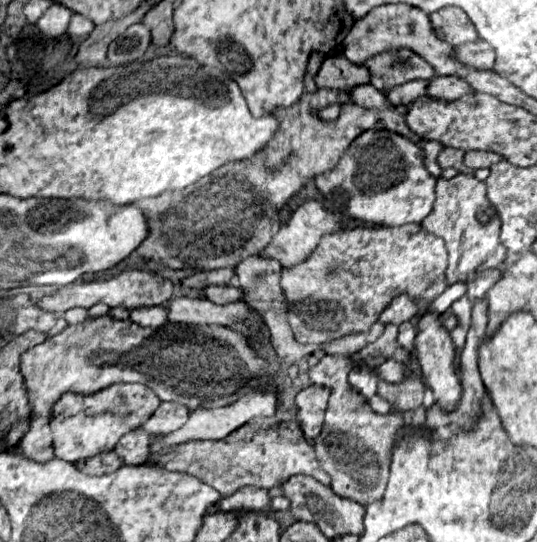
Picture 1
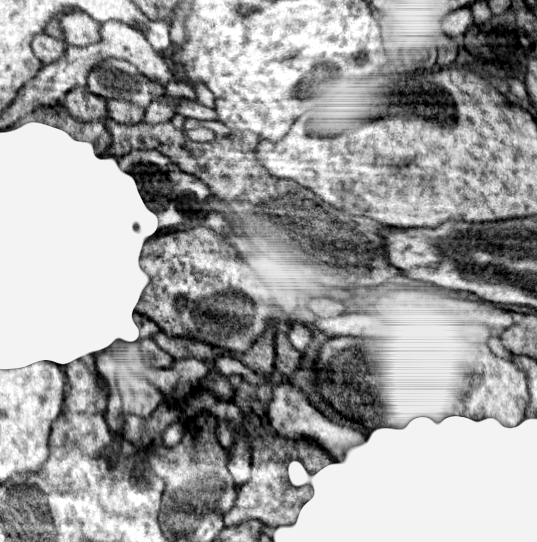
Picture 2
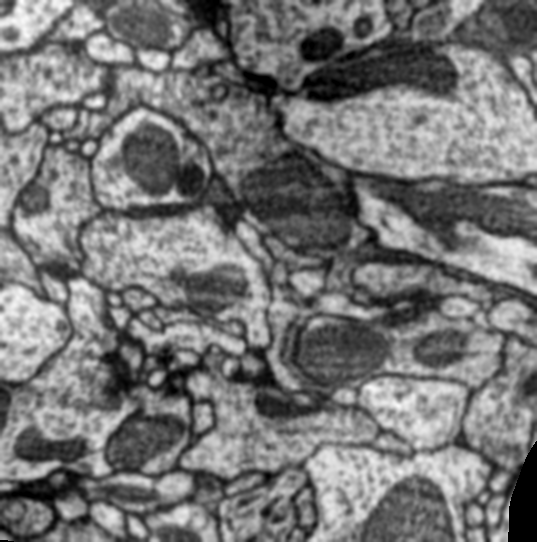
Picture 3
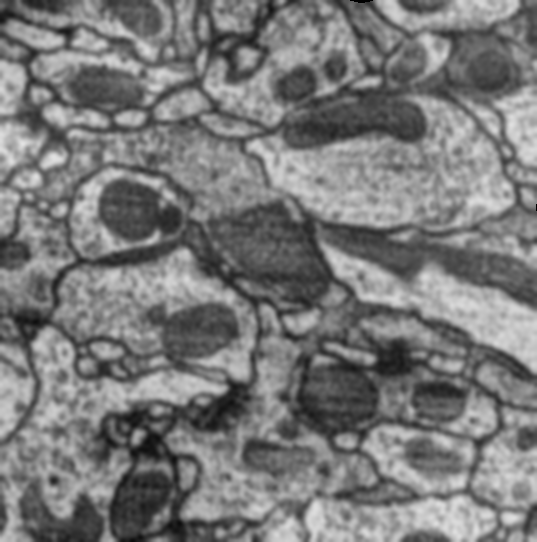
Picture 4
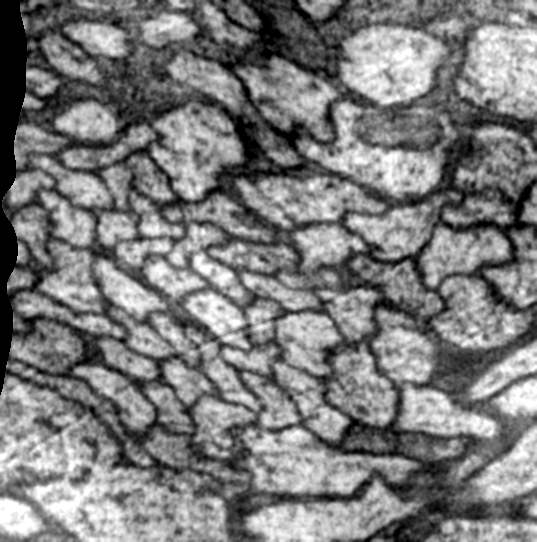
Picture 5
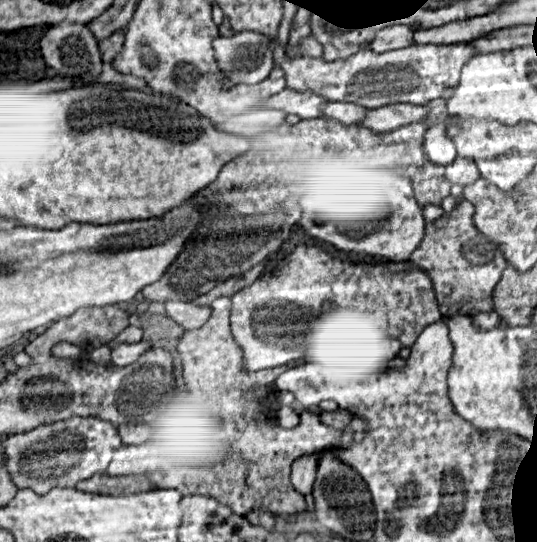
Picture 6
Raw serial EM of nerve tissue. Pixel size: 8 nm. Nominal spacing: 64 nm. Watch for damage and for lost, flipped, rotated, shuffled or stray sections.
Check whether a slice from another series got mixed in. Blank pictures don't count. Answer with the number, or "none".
5

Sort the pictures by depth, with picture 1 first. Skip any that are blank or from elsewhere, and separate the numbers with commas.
1, 2, 3, 4, 6

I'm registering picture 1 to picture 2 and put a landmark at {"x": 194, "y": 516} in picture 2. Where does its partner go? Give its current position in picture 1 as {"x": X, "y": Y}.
{"x": 354, "y": 474}

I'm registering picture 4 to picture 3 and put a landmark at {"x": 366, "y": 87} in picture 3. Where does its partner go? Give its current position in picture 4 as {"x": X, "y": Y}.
{"x": 339, "y": 135}

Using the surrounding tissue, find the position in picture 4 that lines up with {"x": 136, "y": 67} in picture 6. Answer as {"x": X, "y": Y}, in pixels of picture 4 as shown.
{"x": 351, "y": 70}

